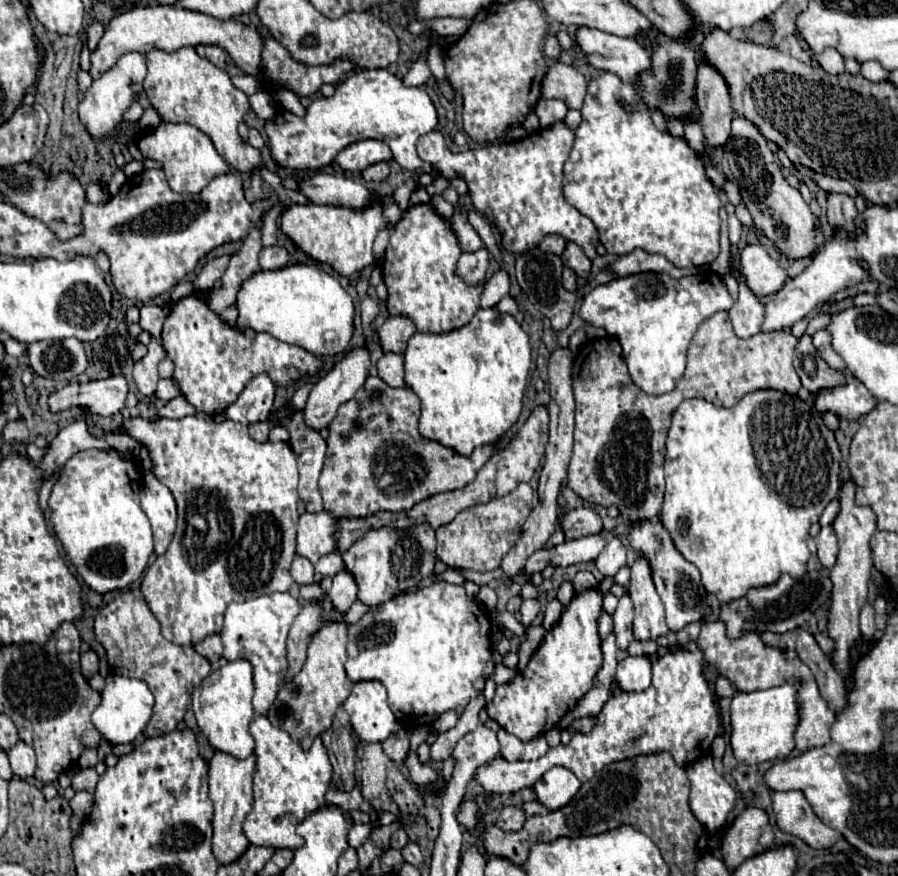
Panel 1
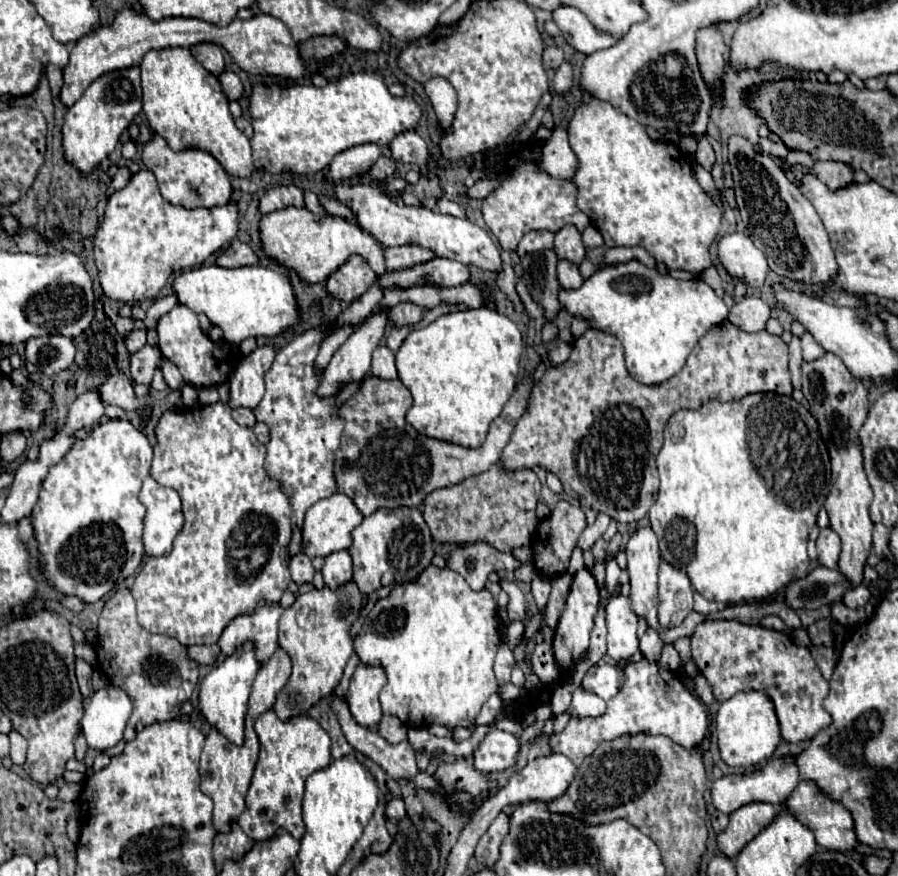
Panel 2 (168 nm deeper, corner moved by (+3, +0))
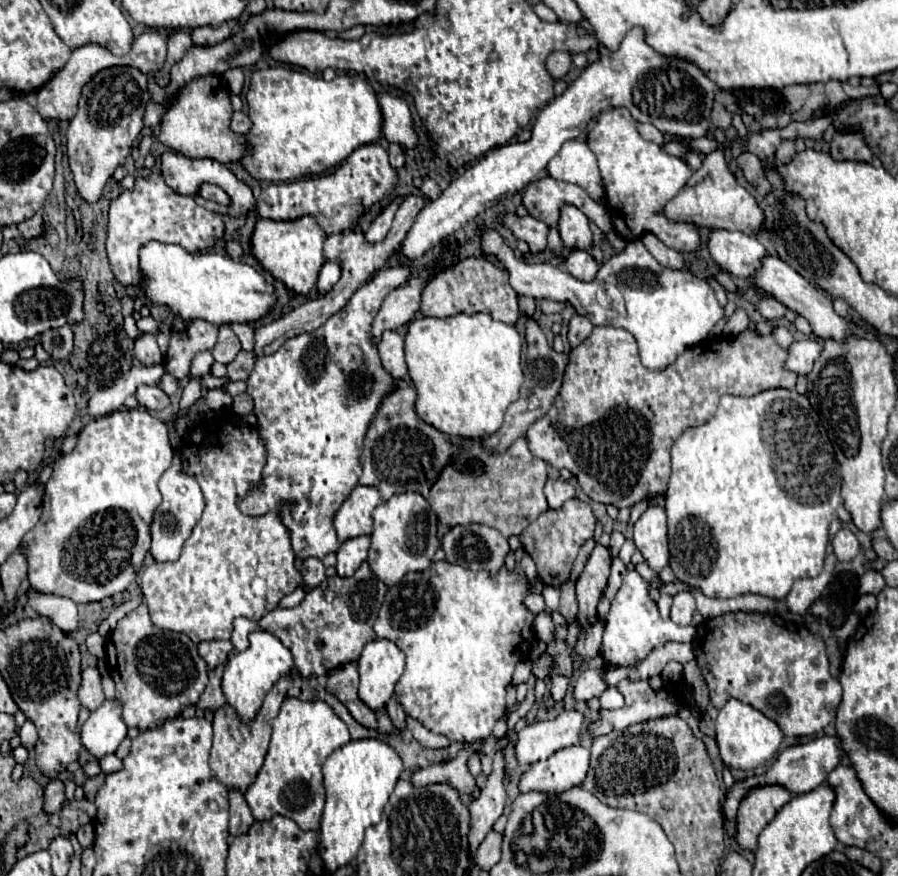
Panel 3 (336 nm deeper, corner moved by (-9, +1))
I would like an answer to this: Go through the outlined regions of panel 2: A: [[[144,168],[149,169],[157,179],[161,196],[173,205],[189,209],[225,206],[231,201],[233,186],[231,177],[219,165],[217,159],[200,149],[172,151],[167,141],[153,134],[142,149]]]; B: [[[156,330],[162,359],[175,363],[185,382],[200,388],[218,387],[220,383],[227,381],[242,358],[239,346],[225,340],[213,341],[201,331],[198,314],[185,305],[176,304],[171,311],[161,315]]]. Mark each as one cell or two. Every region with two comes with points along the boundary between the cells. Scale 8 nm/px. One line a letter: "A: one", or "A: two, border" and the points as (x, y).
A: one
B: one

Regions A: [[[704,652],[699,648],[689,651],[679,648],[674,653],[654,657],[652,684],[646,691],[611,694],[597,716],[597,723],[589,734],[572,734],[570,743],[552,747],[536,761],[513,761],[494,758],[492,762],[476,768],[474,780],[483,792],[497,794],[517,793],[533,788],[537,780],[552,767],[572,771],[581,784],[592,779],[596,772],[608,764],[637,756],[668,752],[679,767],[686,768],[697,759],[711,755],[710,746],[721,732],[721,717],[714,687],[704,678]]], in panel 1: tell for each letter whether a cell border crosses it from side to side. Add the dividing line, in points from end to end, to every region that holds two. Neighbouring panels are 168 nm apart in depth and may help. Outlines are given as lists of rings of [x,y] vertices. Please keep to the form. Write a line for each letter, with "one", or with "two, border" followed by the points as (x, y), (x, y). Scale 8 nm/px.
A: one

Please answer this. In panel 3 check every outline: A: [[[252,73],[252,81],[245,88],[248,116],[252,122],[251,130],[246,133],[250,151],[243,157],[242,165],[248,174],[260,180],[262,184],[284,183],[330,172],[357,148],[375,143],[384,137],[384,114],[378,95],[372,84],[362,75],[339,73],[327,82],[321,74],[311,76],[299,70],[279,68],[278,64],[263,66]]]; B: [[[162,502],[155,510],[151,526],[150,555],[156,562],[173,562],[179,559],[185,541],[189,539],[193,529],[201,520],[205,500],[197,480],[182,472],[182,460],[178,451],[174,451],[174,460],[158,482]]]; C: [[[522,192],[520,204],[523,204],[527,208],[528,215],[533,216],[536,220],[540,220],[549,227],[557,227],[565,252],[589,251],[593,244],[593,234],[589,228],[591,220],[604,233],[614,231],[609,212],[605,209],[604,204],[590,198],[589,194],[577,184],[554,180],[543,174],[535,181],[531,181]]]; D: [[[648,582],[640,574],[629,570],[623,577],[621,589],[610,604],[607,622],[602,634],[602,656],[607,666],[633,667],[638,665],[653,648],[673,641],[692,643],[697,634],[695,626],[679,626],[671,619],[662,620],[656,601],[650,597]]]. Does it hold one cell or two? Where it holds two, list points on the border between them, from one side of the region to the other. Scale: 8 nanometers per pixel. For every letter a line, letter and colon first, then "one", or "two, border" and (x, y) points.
A: one
B: one
C: two, border (589, 220), (574, 205), (566, 204), (560, 210), (556, 226)
D: one

